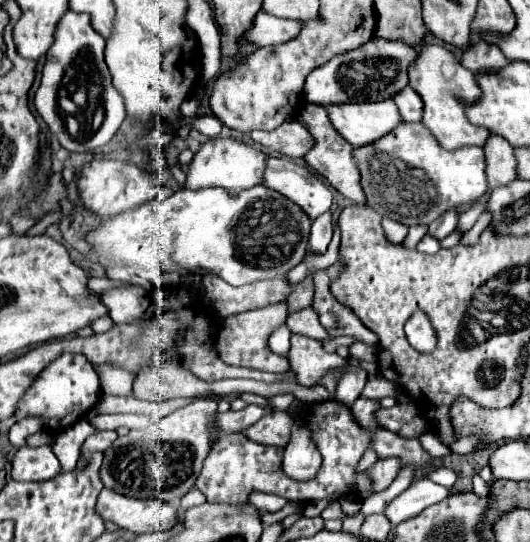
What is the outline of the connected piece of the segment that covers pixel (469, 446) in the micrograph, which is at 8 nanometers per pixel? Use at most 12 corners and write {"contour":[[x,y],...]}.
{"contour":[[469,436],[455,441],[448,447],[453,453],[473,452],[482,438]]}

